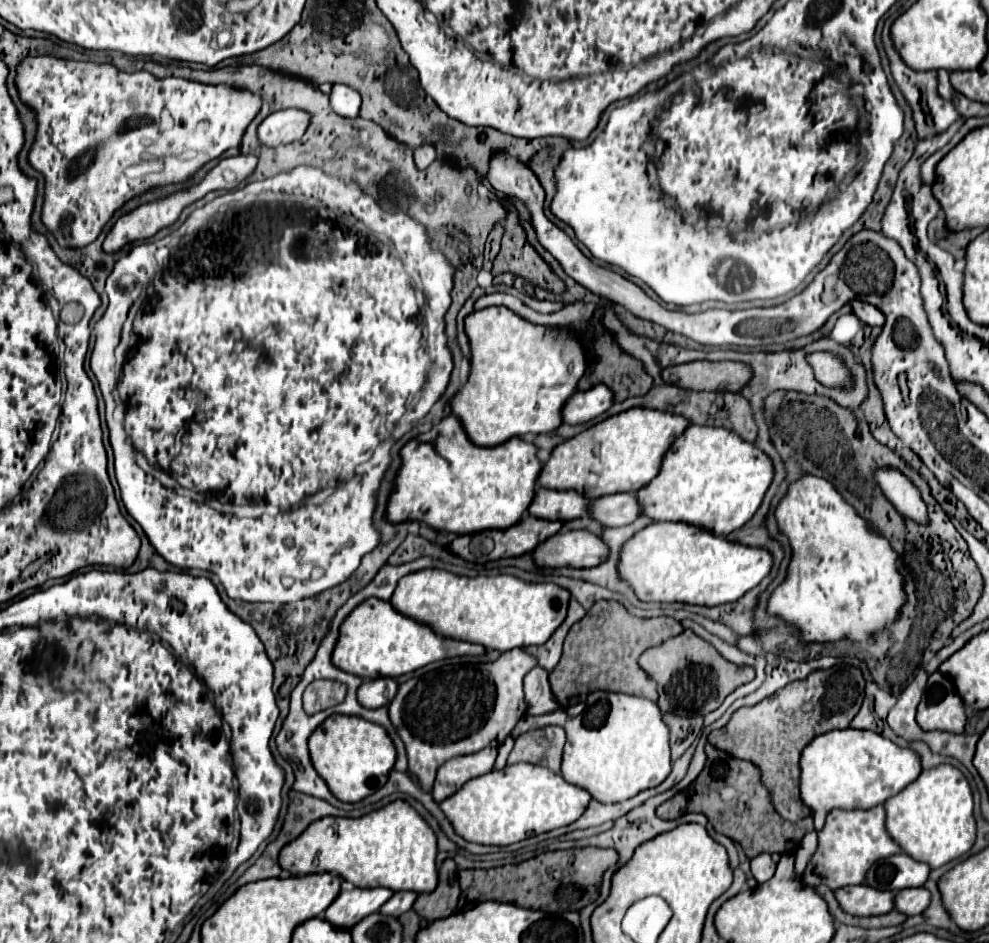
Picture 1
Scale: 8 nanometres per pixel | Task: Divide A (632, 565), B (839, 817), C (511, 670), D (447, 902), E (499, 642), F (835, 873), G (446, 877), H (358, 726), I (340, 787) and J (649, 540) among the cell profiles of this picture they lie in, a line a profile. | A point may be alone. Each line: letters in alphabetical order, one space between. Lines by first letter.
A J
B F
C
D G
E
H I

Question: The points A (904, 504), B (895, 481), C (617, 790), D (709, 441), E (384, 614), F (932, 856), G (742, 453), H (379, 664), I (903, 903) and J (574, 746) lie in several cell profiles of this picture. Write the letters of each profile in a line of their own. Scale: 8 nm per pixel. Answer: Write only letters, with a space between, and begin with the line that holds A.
A B
C J
D G
E H
F
I

